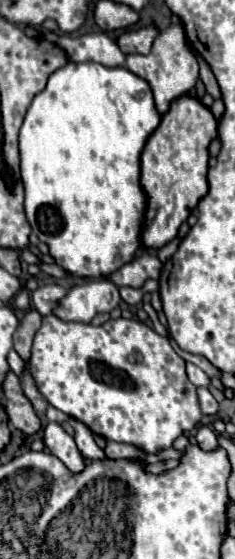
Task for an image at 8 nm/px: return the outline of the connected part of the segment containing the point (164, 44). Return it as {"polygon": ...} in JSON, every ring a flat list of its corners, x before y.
{"polygon":[[174,25,166,31,162,31,152,45,152,51,148,55,126,55,126,67,140,75,142,79,146,79,154,91,154,101,156,101,156,109,160,113,166,113,170,103,188,93,196,81,198,81,198,61,194,57,194,53,186,47,186,37,184,37,184,29]]}

